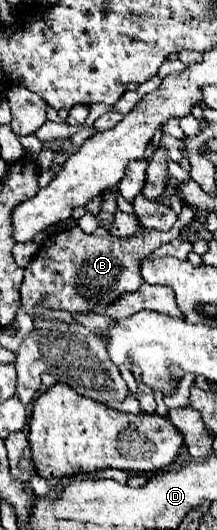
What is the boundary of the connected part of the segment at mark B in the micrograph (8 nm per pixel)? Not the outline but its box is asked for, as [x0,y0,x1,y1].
[20,205,194,316]

